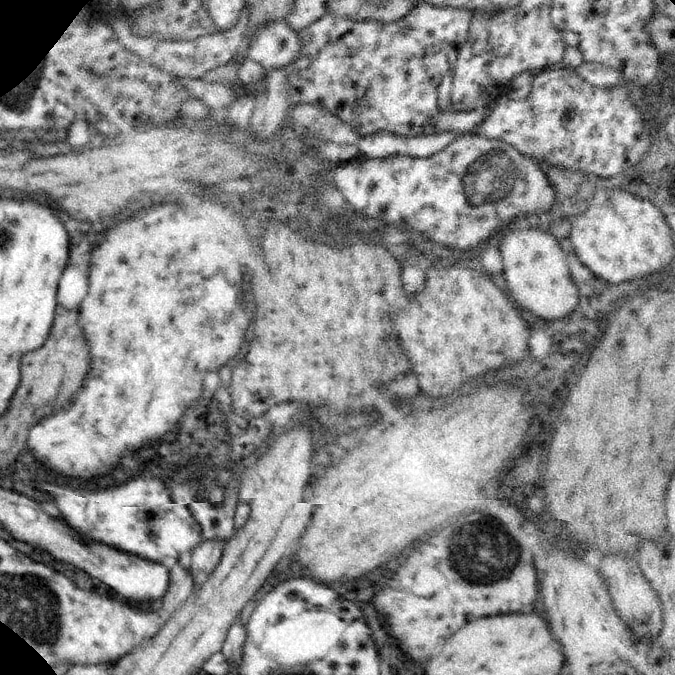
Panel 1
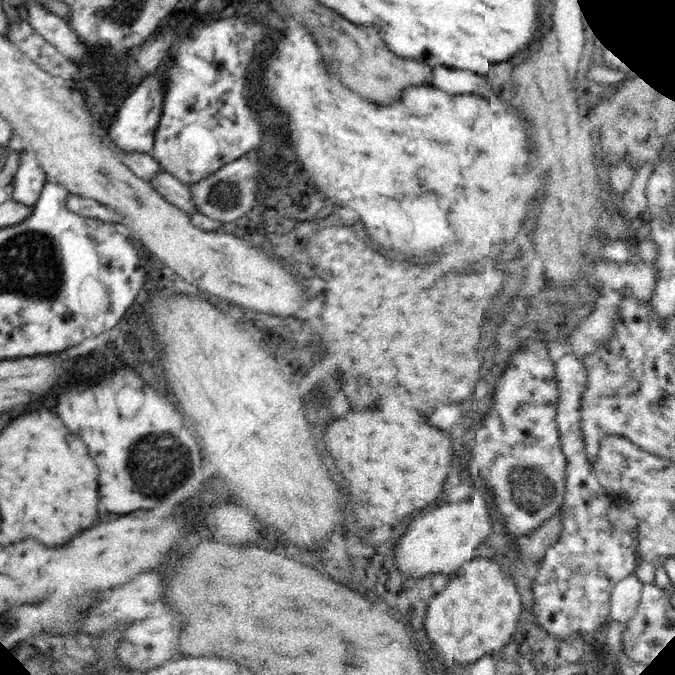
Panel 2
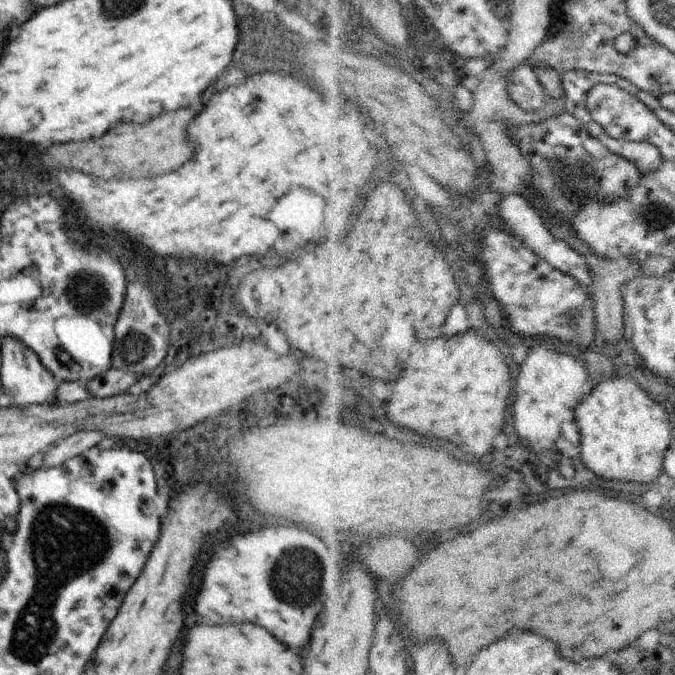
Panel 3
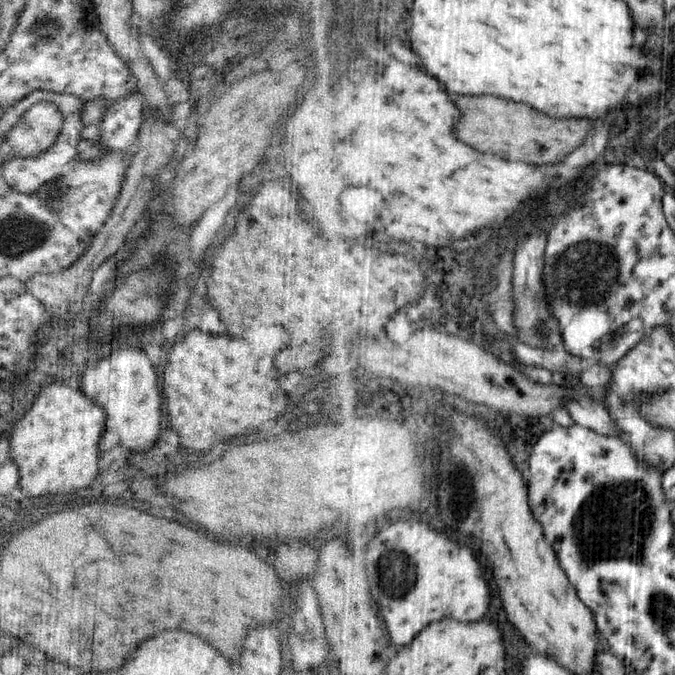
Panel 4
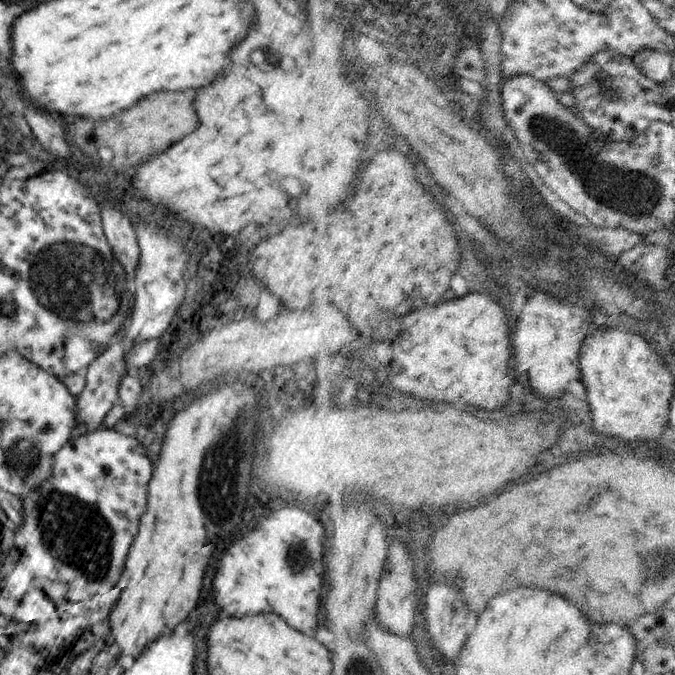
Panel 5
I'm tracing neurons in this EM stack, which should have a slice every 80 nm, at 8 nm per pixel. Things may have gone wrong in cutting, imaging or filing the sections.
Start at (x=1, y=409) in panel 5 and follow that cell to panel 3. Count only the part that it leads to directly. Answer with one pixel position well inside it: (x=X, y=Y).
(x=27, y=381)

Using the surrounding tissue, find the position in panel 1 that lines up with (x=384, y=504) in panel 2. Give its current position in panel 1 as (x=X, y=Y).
(x=501, y=322)

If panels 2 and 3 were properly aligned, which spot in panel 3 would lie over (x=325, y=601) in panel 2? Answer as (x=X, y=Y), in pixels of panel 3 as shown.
(x=510, y=540)

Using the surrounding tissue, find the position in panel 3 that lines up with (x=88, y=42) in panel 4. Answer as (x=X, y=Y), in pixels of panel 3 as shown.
(x=564, y=25)

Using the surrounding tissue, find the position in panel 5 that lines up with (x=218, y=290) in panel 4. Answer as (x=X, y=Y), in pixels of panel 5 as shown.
(x=440, y=265)

